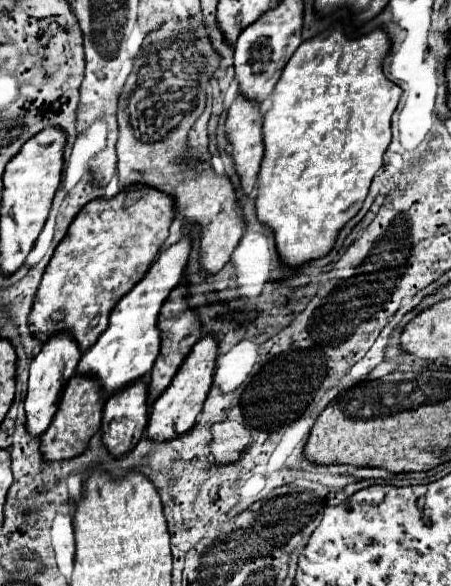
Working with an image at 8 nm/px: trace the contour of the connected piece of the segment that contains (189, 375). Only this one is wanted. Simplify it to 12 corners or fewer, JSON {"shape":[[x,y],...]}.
{"shape":[[219,341],[193,345],[151,407],[151,439],[195,425],[213,387]]}

